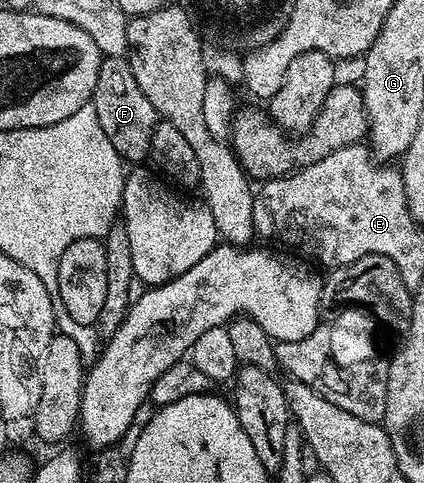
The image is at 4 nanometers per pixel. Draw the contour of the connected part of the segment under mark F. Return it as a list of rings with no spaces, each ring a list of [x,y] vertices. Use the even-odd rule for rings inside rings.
[[[102,57],[99,80],[95,80],[95,92],[91,104],[95,108],[95,116],[99,116],[99,128],[107,132],[107,140],[111,140],[115,152],[119,152],[119,156],[126,163],[144,163],[149,156],[151,136],[155,132],[159,116],[151,100],[143,96],[143,88],[139,88],[135,72],[131,72],[128,57]]]

